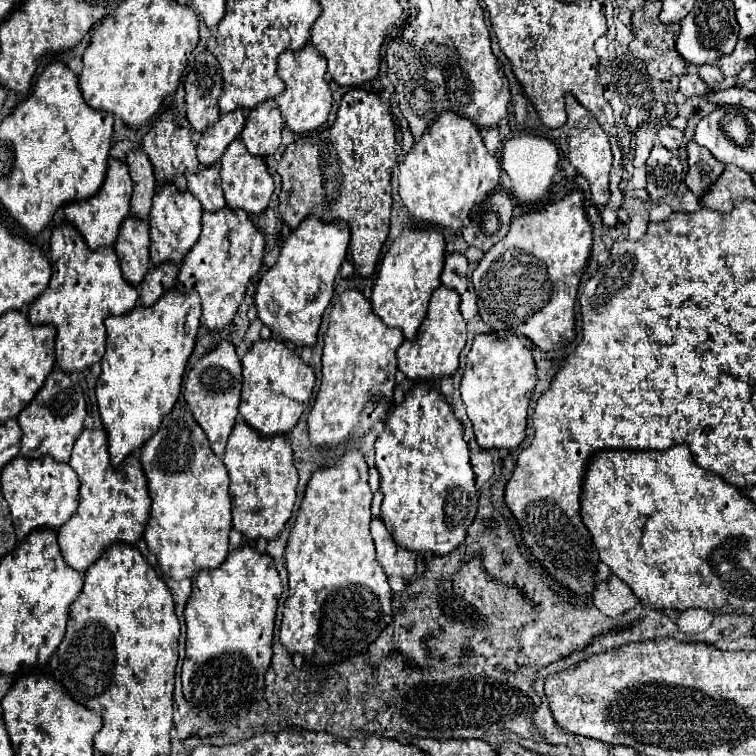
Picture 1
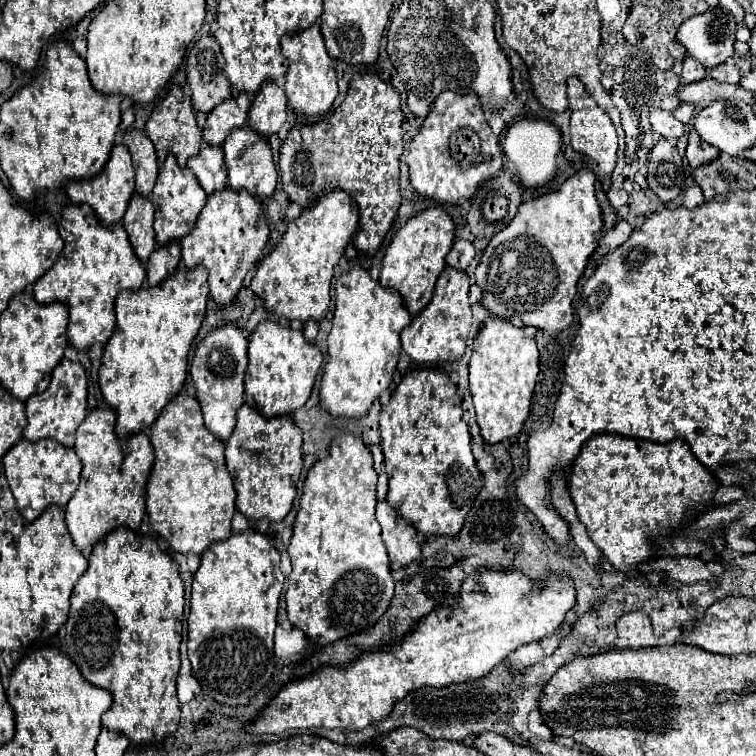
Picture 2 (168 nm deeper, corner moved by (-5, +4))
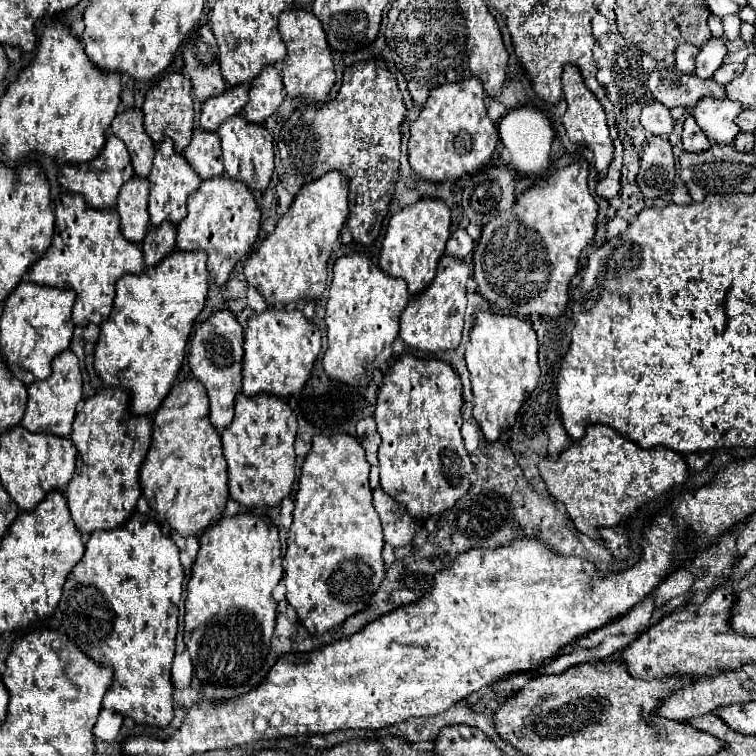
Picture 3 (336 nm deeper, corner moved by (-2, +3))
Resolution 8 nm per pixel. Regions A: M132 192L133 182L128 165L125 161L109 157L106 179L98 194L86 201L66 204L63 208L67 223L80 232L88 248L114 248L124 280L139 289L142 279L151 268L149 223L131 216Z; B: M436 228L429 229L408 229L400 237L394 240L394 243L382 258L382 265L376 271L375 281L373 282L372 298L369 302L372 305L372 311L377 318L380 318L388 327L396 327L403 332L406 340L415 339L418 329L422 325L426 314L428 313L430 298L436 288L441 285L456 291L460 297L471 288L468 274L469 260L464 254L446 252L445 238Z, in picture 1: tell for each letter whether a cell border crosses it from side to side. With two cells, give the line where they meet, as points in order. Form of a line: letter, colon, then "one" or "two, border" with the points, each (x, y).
A: two, border (130, 216), (121, 224), (113, 246)
B: two, border (446, 252), (439, 275), (441, 284)

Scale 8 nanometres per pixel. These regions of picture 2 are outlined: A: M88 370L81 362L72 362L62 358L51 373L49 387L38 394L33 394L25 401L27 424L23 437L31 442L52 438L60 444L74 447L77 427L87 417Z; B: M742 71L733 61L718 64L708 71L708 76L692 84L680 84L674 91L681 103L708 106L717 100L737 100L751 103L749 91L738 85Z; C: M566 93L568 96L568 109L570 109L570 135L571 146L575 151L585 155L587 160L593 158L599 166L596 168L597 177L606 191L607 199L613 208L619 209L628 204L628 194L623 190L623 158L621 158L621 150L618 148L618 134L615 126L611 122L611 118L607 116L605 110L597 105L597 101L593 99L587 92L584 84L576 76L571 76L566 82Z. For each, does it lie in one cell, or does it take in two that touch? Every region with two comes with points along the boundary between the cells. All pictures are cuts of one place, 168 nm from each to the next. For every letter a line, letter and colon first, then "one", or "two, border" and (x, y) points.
A: one
B: two, border (708, 76), (712, 76), (721, 82), (737, 85)
C: two, border (617, 151), (613, 171), (607, 191)

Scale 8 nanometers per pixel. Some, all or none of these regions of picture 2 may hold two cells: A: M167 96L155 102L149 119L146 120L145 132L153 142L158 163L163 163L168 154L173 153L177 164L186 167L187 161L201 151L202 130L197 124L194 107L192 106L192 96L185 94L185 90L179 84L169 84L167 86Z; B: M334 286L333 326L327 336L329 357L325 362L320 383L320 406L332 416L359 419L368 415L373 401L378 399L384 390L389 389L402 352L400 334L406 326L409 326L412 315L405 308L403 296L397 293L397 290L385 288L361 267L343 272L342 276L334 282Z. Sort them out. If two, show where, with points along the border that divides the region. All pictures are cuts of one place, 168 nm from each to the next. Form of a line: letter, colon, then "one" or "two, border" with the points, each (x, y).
A: one
B: one

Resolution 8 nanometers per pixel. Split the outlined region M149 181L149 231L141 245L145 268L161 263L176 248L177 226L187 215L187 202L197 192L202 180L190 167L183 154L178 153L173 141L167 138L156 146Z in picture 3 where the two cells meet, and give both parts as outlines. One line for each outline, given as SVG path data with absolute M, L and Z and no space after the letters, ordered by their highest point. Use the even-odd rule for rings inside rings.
M169 138L157 144L152 170L147 181L149 181L147 210L151 227L158 227L166 221L178 226L178 223L187 215L188 198L193 196L202 184L200 177L190 167L184 155L175 150L173 141Z
M168 221L158 227L149 226L148 234L141 245L145 268L161 263L176 248L177 226Z

